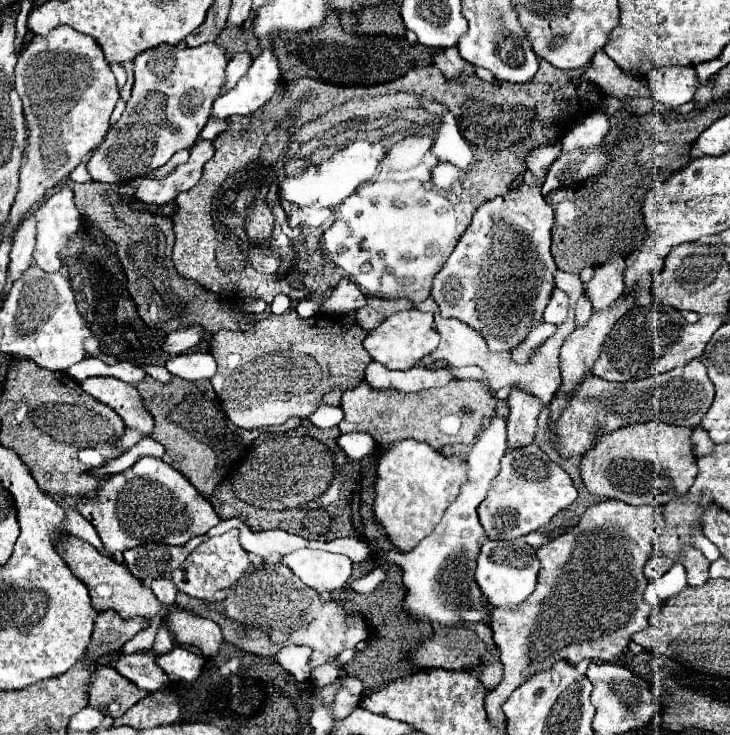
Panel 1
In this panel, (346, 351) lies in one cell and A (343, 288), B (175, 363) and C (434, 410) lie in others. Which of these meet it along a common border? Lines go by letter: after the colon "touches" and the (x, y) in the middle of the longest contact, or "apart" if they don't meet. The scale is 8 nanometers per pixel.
A: touches (331, 314)
B: touches (216, 364)
C: touches (349, 389)

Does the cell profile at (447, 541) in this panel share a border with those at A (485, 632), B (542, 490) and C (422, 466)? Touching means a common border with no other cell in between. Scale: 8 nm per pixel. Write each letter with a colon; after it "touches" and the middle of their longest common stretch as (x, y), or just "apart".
A: touches (470, 622)
B: touches (484, 498)
C: touches (444, 510)

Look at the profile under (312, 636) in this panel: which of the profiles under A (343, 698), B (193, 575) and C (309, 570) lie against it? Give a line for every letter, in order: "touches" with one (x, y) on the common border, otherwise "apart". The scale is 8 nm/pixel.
A: apart
B: touches (242, 574)
C: touches (311, 587)

